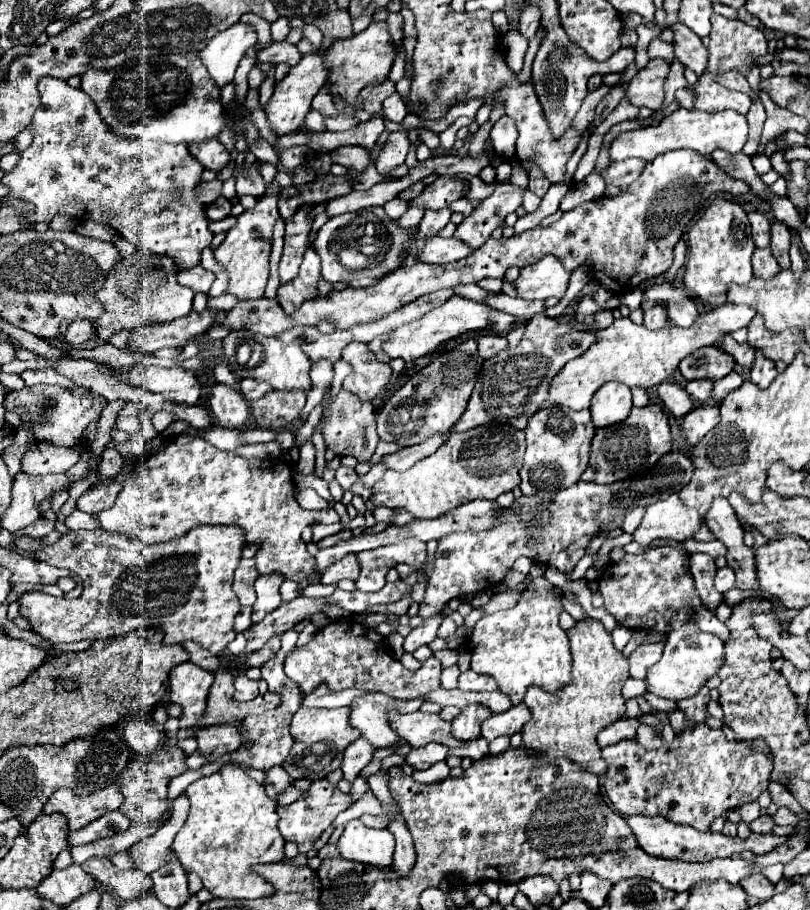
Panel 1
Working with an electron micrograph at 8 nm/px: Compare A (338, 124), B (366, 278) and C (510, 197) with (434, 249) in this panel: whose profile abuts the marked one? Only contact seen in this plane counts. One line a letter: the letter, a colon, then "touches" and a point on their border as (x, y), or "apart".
A: apart
B: touches (423, 248)
C: touches (465, 242)

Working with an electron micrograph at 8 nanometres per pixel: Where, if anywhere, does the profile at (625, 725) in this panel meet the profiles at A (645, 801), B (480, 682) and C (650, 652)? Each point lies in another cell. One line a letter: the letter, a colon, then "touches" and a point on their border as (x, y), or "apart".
A: touches (618, 742)
B: apart
C: apart

